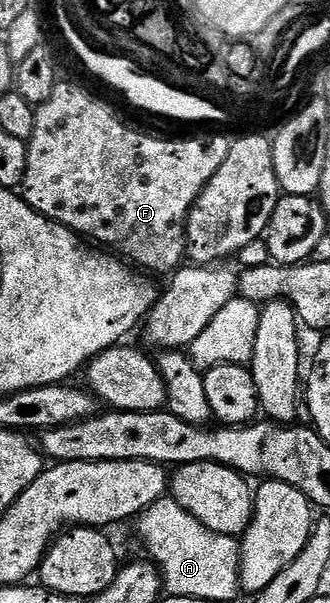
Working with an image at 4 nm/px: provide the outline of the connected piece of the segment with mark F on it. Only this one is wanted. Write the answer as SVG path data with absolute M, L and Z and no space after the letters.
M61 80L54 87L50 99L46 99L46 103L36 106L34 135L26 144L28 158L26 159L26 175L22 186L22 196L27 205L34 211L41 213L43 217L57 221L59 225L66 226L81 238L127 259L133 266L147 271L149 274L165 273L165 275L171 275L181 268L186 261L190 211L196 200L202 195L204 188L210 183L210 179L214 179L214 175L218 175L218 167L222 167L222 163L226 163L226 155L230 155L232 141L224 137L180 137L177 141L167 141L164 137L151 137L148 133L139 133L138 130L131 129L126 122L119 121L115 111L102 98L95 97L90 90L83 89L80 85L71 85L70 82Z

